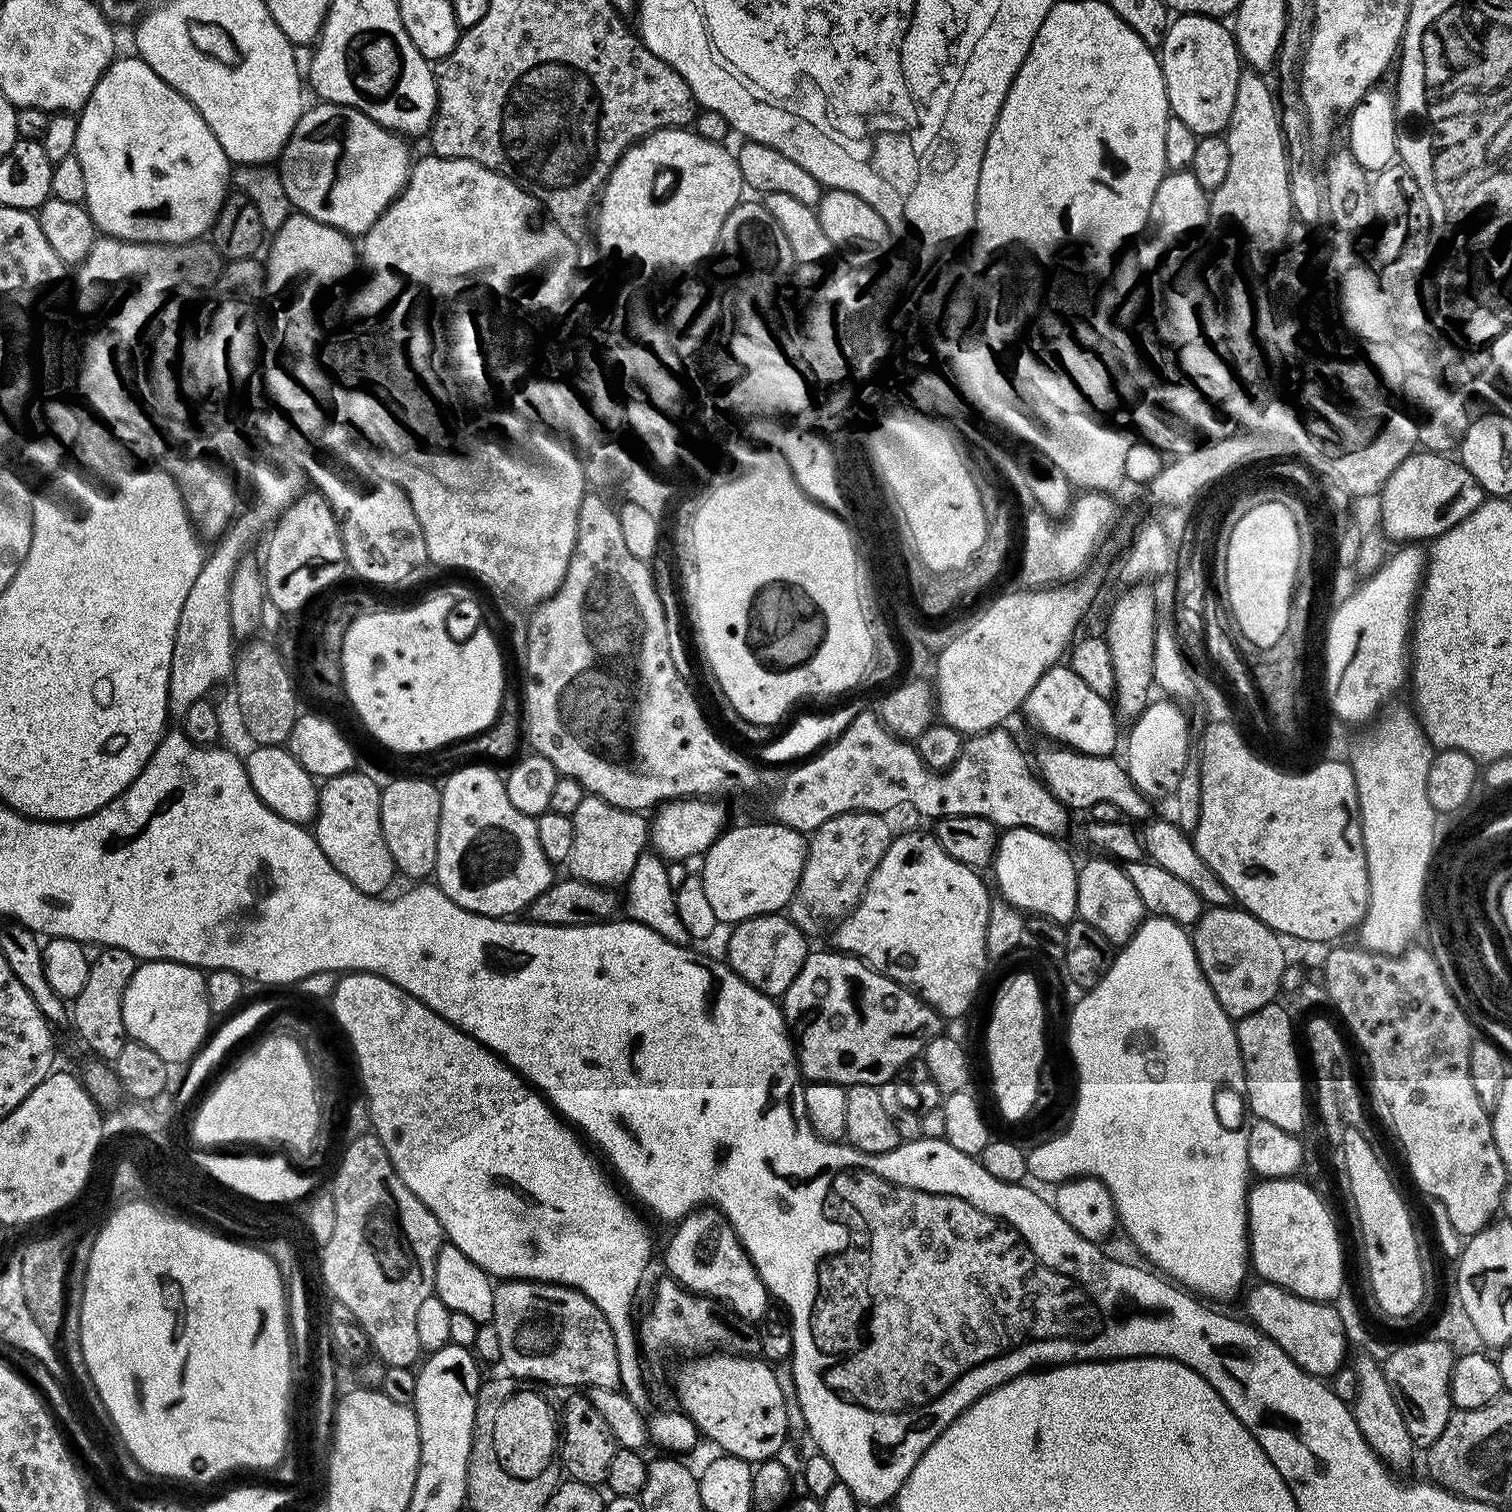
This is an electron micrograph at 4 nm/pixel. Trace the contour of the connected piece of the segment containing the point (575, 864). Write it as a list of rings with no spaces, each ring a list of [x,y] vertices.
[[[588,794],[585,795],[578,810],[574,810],[572,821],[574,822],[574,847],[570,850],[566,868],[577,880],[584,880],[588,884],[598,884],[606,889],[611,889],[616,884],[627,885],[631,878],[631,872],[635,868],[640,855],[649,847],[649,821],[643,820],[640,812],[627,812],[625,808],[614,806],[602,798]]]

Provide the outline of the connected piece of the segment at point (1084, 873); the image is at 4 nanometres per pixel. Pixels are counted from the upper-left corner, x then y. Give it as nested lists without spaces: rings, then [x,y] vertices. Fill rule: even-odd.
[[[1096,858],[1079,865],[1076,874],[1076,915],[1104,935],[1113,946],[1123,946],[1144,923],[1144,903],[1123,867],[1111,858]]]

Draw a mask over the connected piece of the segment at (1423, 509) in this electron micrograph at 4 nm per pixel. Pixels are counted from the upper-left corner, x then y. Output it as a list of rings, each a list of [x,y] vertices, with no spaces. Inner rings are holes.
[[[1418,450],[1407,456],[1379,492],[1383,530],[1391,543],[1432,540],[1462,523],[1481,507],[1486,493],[1464,464],[1453,457]]]

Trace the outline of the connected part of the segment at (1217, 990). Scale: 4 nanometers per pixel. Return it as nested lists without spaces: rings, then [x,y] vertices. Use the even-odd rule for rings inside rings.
[[[1241,908],[1205,909],[1191,931],[1192,945],[1209,986],[1223,1012],[1240,1019],[1273,1003],[1281,993],[1288,967],[1281,935]],[[1282,941],[1282,942],[1281,942]]]

